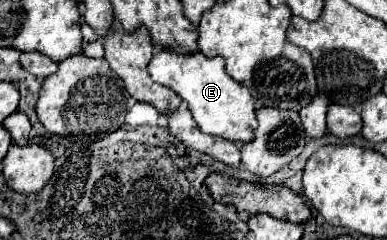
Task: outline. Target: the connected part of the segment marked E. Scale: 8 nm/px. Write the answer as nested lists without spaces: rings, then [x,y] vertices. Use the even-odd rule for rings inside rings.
[[[159,48],[149,62],[149,74],[157,84],[171,88],[183,98],[183,102],[187,102],[201,132],[231,140],[235,144],[247,144],[255,138],[257,106],[253,102],[253,96],[249,94],[249,90],[245,90],[245,86],[241,86],[225,72],[225,60],[221,56],[207,58],[199,52],[181,56]]]

